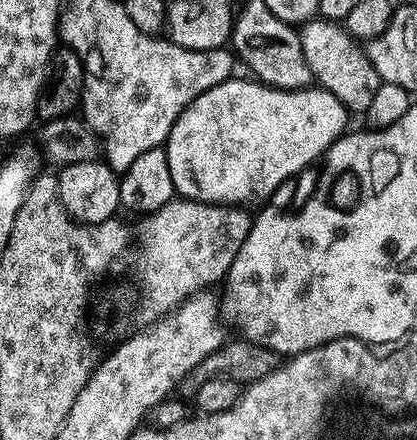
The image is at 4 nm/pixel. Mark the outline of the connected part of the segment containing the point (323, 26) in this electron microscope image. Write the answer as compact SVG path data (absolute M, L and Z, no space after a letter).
M314 20L300 27L303 56L313 73L313 82L320 89L331 92L335 100L339 100L345 109L354 115L361 114L373 106L377 93L383 90L379 72L375 72L375 64L365 55L365 47L356 38L345 31L344 25L337 20Z

